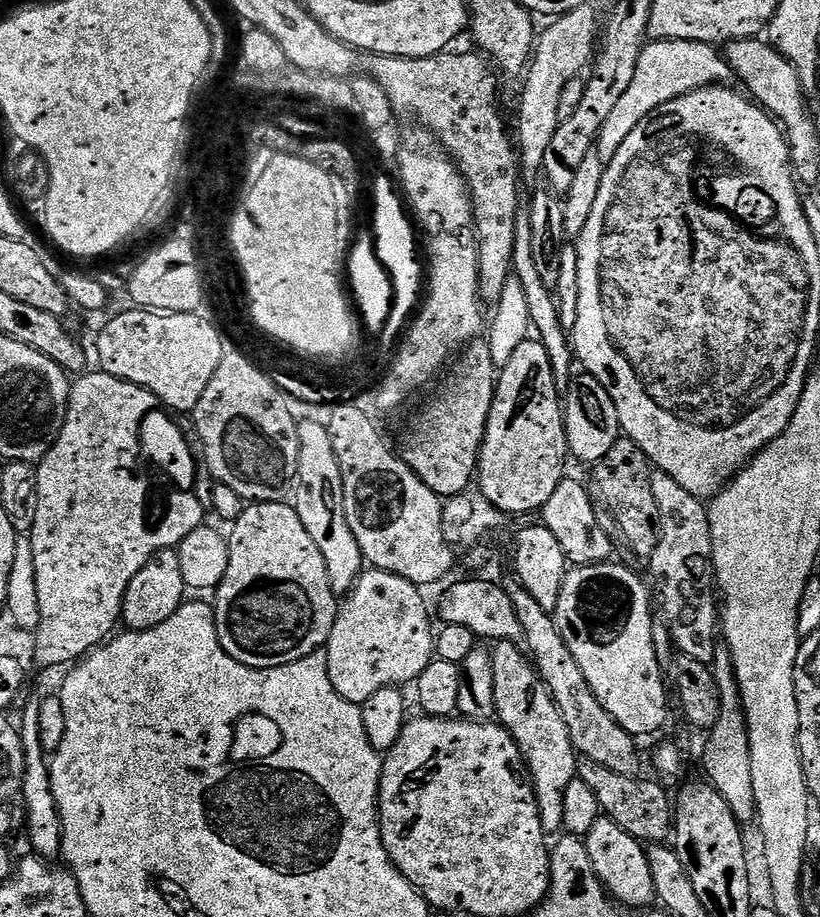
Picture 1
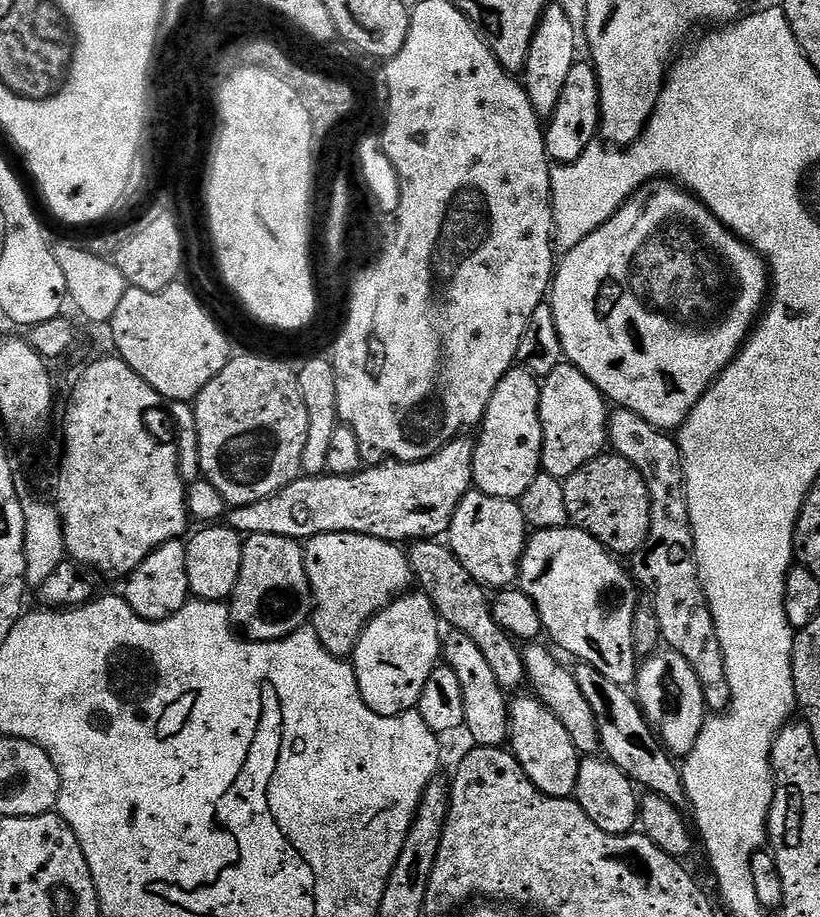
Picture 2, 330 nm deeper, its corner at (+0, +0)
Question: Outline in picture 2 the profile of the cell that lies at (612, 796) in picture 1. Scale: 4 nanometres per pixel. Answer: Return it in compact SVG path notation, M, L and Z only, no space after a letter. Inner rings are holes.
M435 539L417 540L407 553L419 591L430 598L436 615L451 631L466 634L466 638L471 638L478 645L494 678L498 678L498 686L505 690L525 687L528 675L521 645L506 630L502 630L498 622L494 622L489 593L480 587L478 581L470 578L470 574L466 574L466 566L458 562L447 543Z

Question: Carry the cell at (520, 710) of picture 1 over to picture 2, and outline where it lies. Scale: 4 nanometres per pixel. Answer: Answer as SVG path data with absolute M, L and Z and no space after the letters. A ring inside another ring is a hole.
M449 631L442 640L442 660L447 668L458 674L462 685L462 706L464 707L464 728L472 735L471 743L482 748L503 748L509 743L508 709L510 700L505 689L498 686L498 678L490 670L482 650L466 634Z

